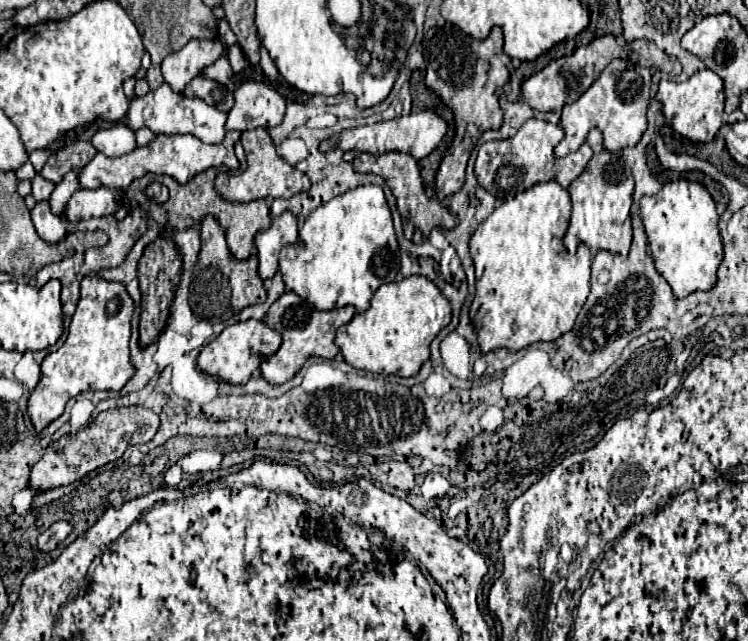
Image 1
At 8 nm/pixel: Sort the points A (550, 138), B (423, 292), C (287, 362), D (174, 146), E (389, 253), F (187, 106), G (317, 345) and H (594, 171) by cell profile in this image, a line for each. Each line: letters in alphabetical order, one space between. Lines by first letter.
A
B
C G
D
E
F
H

